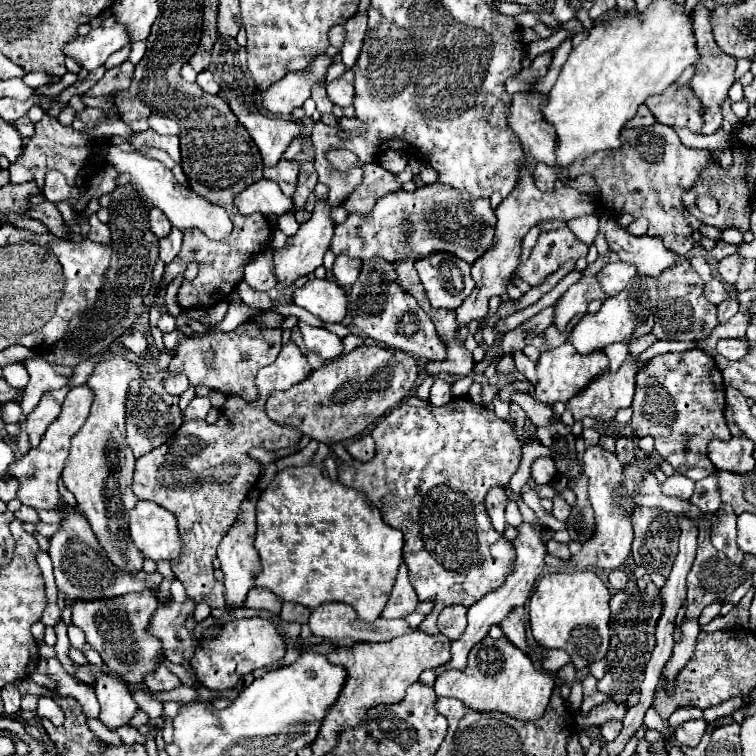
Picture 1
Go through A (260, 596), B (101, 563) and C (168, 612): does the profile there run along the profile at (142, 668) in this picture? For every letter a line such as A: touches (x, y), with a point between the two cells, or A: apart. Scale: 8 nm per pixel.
A: apart
B: touches (111, 598)
C: touches (152, 633)

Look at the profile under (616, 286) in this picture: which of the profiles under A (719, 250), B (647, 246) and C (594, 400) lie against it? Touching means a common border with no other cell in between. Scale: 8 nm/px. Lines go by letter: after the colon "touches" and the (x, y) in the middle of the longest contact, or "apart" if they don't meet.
A: apart
B: touches (630, 263)
C: apart

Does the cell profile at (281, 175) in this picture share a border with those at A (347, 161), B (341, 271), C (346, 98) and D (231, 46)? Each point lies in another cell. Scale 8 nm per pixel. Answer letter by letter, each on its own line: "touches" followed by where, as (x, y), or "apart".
A: apart
B: apart
C: apart
D: touches (273, 165)

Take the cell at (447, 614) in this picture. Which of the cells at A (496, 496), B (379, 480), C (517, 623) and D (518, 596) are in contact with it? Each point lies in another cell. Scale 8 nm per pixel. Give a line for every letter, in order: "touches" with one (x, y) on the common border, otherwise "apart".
A: apart
B: touches (457, 604)
C: apart
D: touches (465, 627)

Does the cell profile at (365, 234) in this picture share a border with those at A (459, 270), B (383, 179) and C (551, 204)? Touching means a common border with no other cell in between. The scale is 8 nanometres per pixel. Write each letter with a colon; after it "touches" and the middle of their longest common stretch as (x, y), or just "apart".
A: touches (445, 251)
B: touches (374, 205)
C: touches (492, 239)

